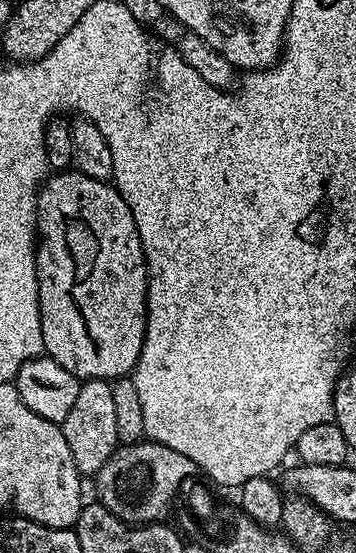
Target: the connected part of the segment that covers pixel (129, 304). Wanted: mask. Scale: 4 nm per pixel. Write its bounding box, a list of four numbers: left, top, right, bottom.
[36,171,146,383]

